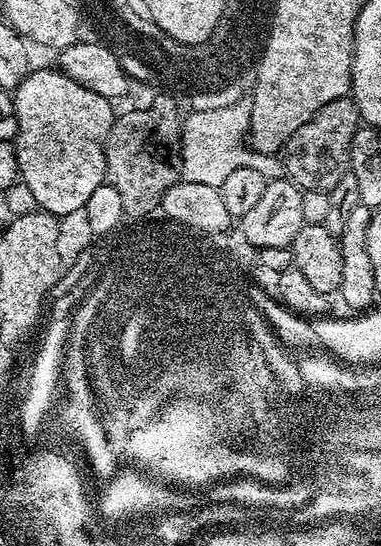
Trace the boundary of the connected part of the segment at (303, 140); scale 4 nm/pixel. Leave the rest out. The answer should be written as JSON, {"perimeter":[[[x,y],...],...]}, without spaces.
{"perimeter":[[[347,96],[340,100],[332,100],[332,104],[324,104],[308,124],[296,128],[286,141],[284,155],[284,174],[290,181],[298,185],[298,189],[324,190],[329,192],[340,183],[340,178],[348,173],[350,165],[350,149],[352,136],[356,136],[360,125],[358,109],[353,97]]]}

